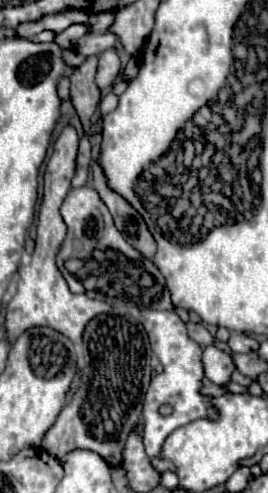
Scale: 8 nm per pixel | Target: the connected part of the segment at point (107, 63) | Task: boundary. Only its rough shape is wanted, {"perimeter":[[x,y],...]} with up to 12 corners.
{"perimeter":[[115,48],[99,54],[97,86],[107,90],[121,72]]}

